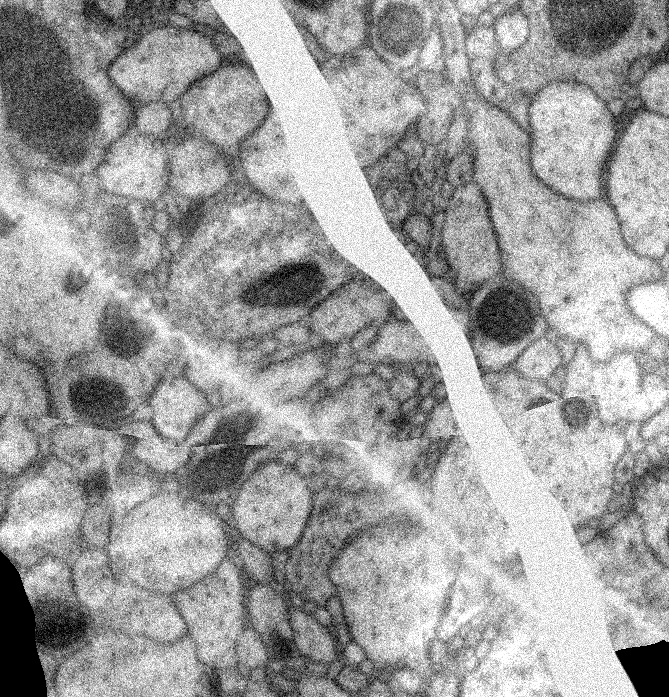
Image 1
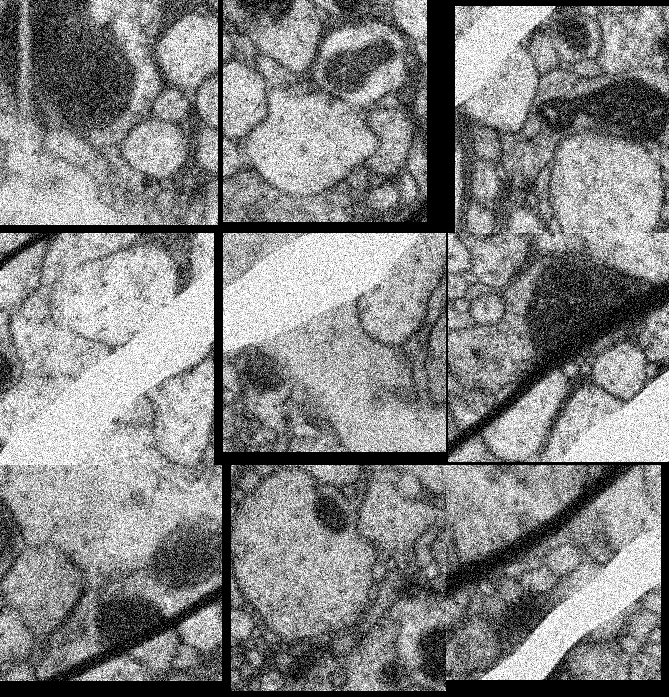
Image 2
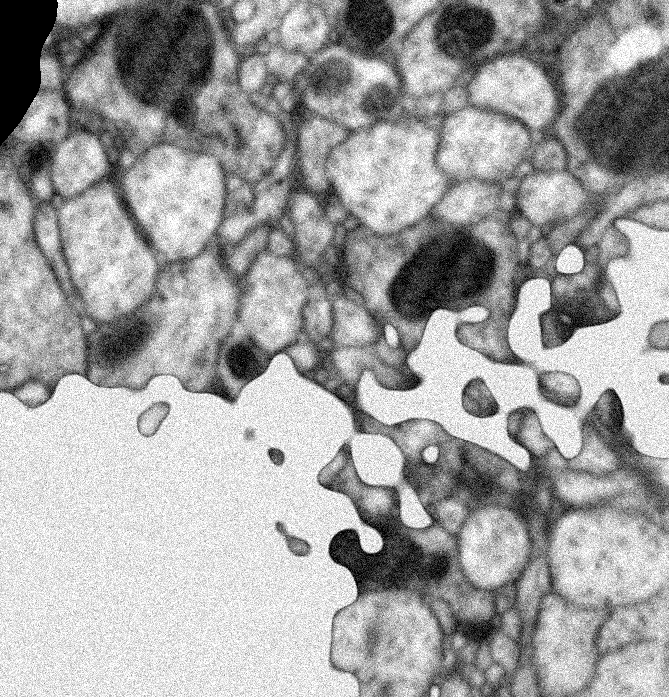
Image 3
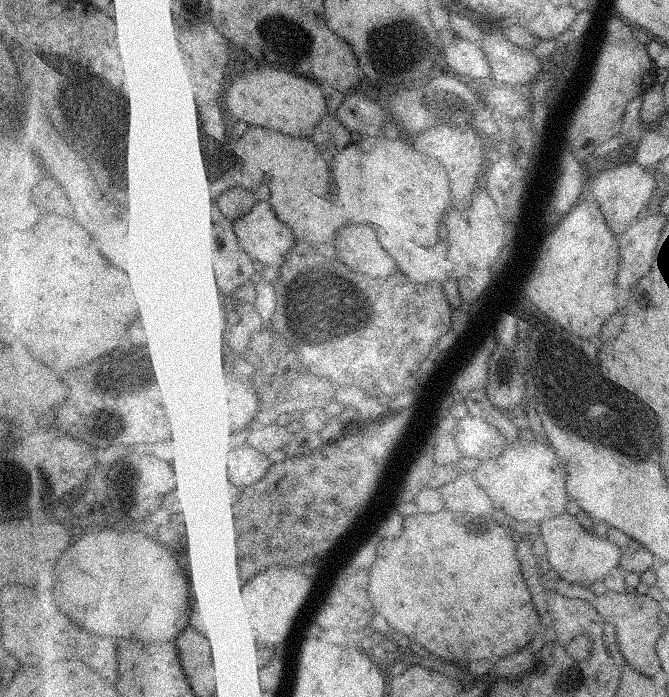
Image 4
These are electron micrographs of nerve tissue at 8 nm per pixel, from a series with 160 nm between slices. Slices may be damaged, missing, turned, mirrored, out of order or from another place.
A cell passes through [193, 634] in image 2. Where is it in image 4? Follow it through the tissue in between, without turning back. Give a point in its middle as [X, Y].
[247, 465]

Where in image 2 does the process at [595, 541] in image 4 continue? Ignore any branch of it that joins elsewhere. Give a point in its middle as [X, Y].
[391, 520]

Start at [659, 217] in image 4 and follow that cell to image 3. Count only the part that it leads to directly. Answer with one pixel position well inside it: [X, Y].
[44, 230]

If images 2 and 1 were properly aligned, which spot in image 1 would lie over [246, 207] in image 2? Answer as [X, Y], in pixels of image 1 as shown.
[260, 220]

